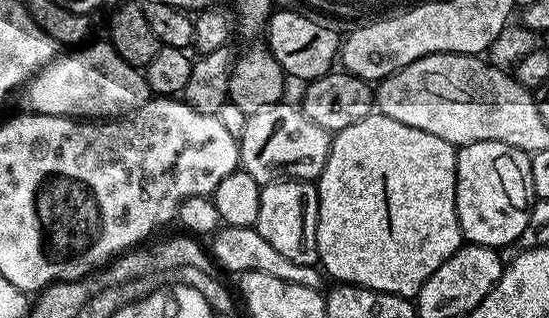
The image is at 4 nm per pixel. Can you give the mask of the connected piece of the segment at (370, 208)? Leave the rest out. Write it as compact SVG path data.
M371 114L352 123L346 129L333 133L328 162L316 181L318 189L316 242L318 243L318 258L325 275L327 277L335 276L333 279L343 284L359 284L361 288L371 288L377 292L417 297L420 286L424 286L424 282L428 282L428 278L432 278L432 274L436 274L436 270L440 270L442 263L448 258L452 258L452 254L456 254L456 250L464 243L464 237L458 225L458 215L454 209L457 161L458 154L455 145L444 142L444 138L436 138L436 134L416 130L416 126L404 126L404 122L396 122L396 118L388 118L381 114Z

